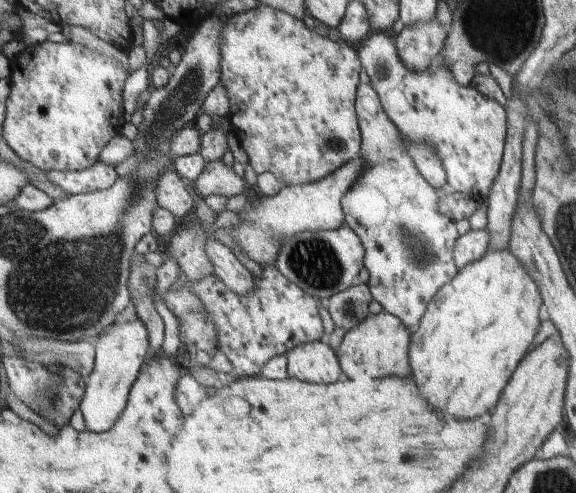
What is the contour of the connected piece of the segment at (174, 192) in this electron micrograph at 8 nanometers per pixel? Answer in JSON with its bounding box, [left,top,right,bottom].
[158,168,195,220]

